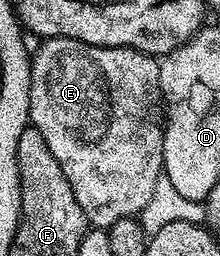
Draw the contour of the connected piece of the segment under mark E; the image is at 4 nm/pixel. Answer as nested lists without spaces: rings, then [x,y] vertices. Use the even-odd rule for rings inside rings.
[[[66,37],[45,39],[30,55],[31,126],[42,133],[50,153],[70,182],[82,213],[96,229],[139,216],[152,198],[164,167],[164,105],[160,93],[160,64],[155,58],[129,47],[86,45]]]

